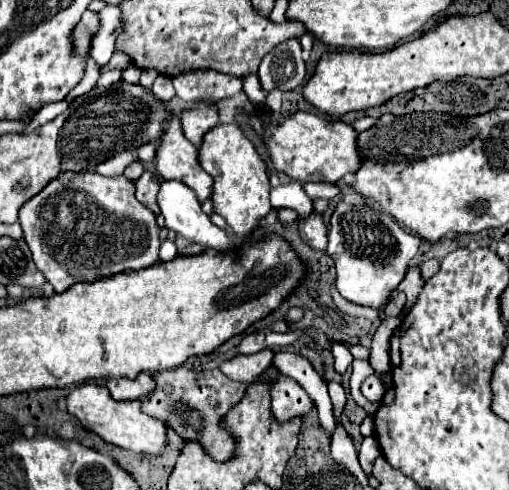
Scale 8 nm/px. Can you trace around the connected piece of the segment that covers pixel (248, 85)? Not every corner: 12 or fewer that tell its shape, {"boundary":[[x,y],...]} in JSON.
{"boundary":[[257,75],[243,79],[243,91],[255,105],[265,103]]}

